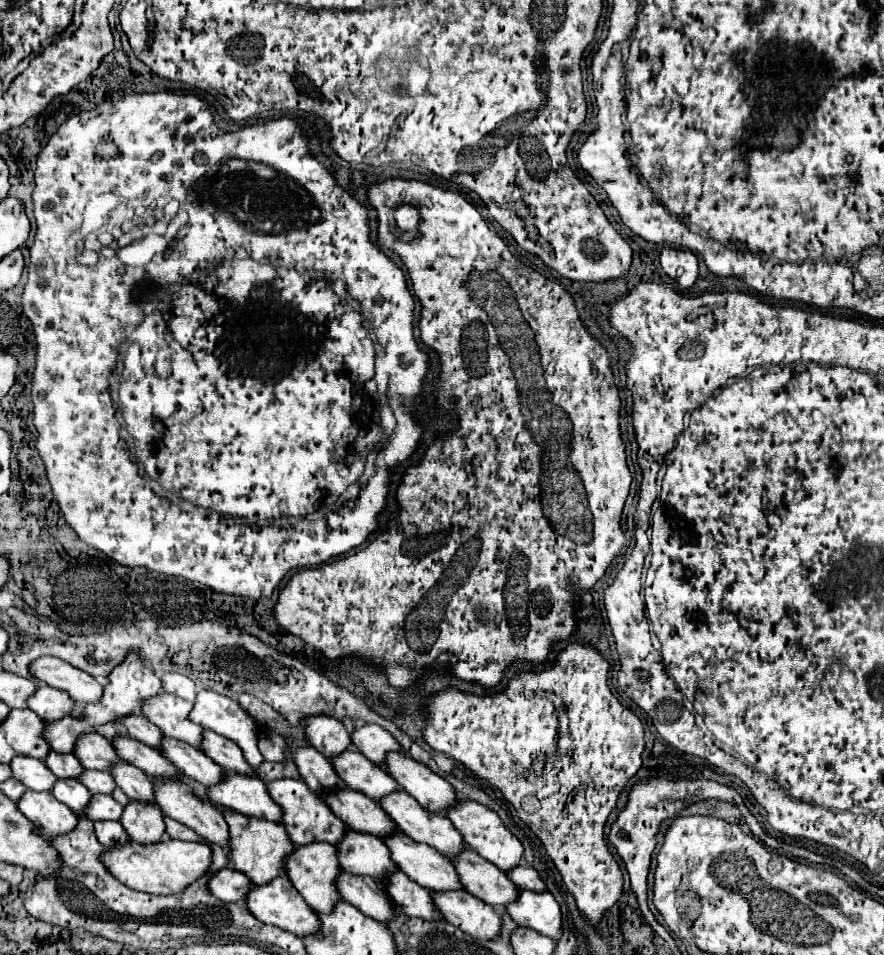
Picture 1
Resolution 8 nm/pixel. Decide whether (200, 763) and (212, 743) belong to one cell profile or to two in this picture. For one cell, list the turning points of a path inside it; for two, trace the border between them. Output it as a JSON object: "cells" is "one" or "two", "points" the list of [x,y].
{"cells":"two","points":[[200,747],[200,750],[203,750],[207,757],[210,757],[217,765],[225,769],[226,774]]}

